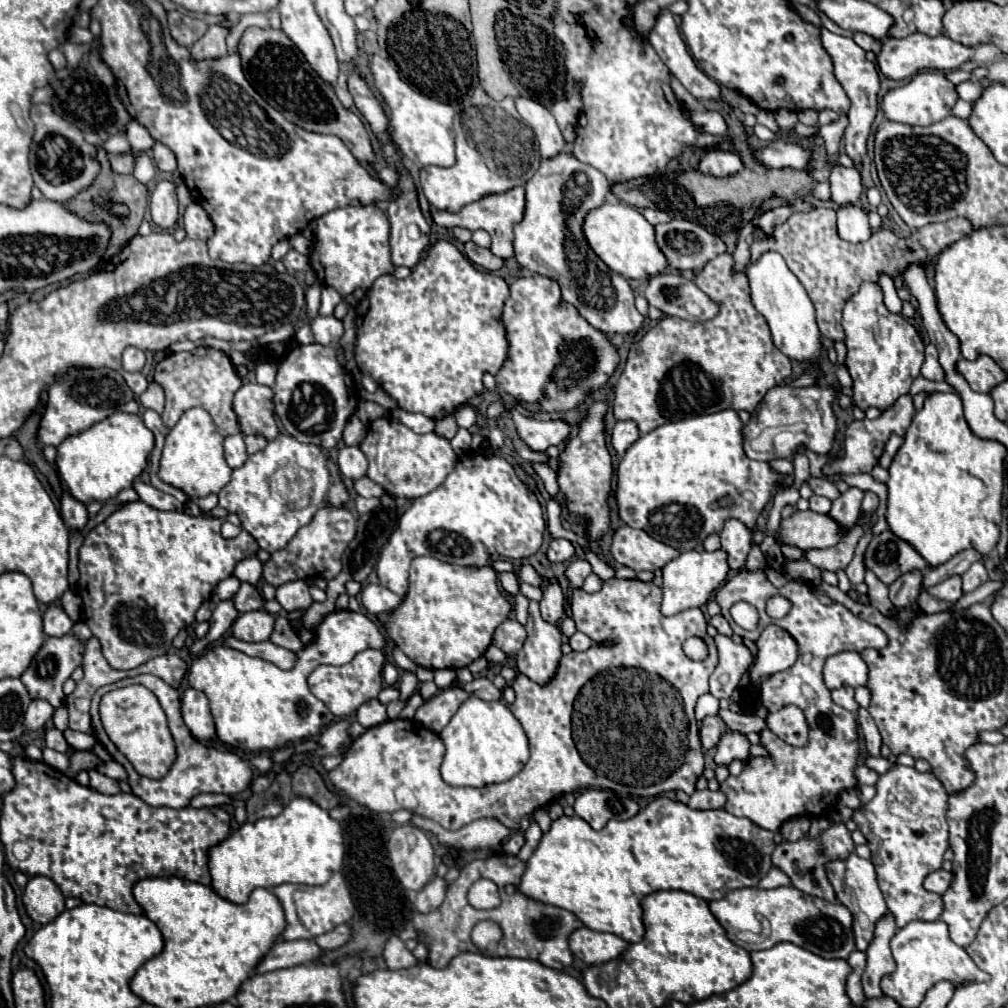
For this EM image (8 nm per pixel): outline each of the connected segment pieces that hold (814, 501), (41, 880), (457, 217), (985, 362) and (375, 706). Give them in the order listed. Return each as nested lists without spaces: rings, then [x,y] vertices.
[[[811,495],[809,499],[809,507],[815,513],[827,513],[831,509],[831,501],[827,497],[819,497],[819,495]]]
[[[31,877],[29,879],[25,893],[23,893],[23,903],[27,907],[29,917],[39,925],[53,921],[57,915],[61,915],[65,911],[63,893],[47,877]]]
[[[515,187],[507,193],[489,195],[489,197],[483,197],[481,201],[469,203],[457,213],[433,211],[433,221],[447,229],[451,229],[451,227],[465,227],[469,231],[485,229],[493,239],[493,253],[501,259],[507,259],[507,257],[513,257],[513,227],[523,219],[523,213],[525,213],[525,189]]]
[[[981,355],[975,361],[959,359],[957,371],[969,381],[971,389],[977,393],[989,393],[993,391],[1003,379],[1007,379],[1007,373],[987,355]]]
[[[371,699],[367,703],[363,703],[357,711],[357,721],[363,725],[363,727],[375,727],[379,723],[383,723],[387,719],[387,711],[385,711],[385,705],[379,703],[377,699]]]

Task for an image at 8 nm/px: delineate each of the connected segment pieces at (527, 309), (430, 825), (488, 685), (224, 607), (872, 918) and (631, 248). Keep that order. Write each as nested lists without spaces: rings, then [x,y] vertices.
[[[531,275],[521,277],[511,285],[511,297],[505,303],[503,309],[503,323],[507,327],[507,339],[509,339],[509,357],[503,365],[503,369],[497,373],[497,385],[521,401],[523,405],[537,407],[547,397],[547,413],[551,411],[565,411],[575,409],[579,403],[585,401],[585,397],[599,389],[607,379],[613,375],[615,367],[619,365],[617,349],[607,341],[607,335],[593,329],[573,305],[567,305],[561,301],[561,289],[553,279]]]
[[[413,815],[411,823],[415,827],[435,833],[443,845],[453,845],[453,847],[461,847],[461,849],[499,847],[511,835],[511,829],[505,827],[503,823],[499,823],[499,819],[479,819],[457,831],[447,831],[447,829],[439,827],[439,823],[435,823],[427,817],[421,817],[421,815]]]
[[[479,677],[479,679],[471,681],[471,683],[465,683],[463,689],[467,693],[471,693],[471,695],[477,695],[477,697],[485,699],[485,701],[499,701],[503,697],[503,693],[485,677]]]
[[[221,601],[221,603],[215,607],[215,611],[213,611],[213,615],[211,615],[211,619],[209,619],[209,631],[207,631],[207,635],[201,637],[199,641],[195,641],[189,651],[191,651],[193,655],[199,655],[201,651],[205,651],[205,647],[207,647],[209,643],[221,639],[221,637],[229,631],[229,627],[231,627],[233,621],[237,619],[237,615],[239,615],[239,613],[237,613],[237,609],[233,607],[233,601]]]
[[[851,853],[843,861],[827,863],[827,875],[829,875],[831,885],[835,887],[837,899],[853,913],[853,933],[855,933],[857,949],[859,951],[867,951],[867,947],[869,947],[869,943],[873,939],[875,923],[879,919],[883,919],[883,915],[887,915],[887,905],[885,905],[883,893],[879,891],[873,863],[869,859],[861,859],[855,853]]]
[[[612,194],[601,207],[587,213],[583,223],[583,233],[591,245],[591,249],[601,257],[601,261],[615,273],[623,275],[625,279],[643,279],[659,275],[667,269],[667,259],[659,245],[655,243],[655,229],[653,225],[631,205],[627,205]]]

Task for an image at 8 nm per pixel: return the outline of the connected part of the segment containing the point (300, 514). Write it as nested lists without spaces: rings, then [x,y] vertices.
[[[283,433],[263,451],[251,455],[243,467],[233,469],[231,481],[219,491],[219,505],[235,513],[241,519],[241,527],[269,553],[283,549],[321,507],[343,507],[347,501],[349,491],[329,451],[303,445],[295,437]]]

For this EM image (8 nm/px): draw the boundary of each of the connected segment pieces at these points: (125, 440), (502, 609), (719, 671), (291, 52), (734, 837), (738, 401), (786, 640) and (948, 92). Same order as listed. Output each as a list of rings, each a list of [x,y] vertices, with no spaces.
[[[115,411],[81,435],[67,437],[57,447],[55,465],[69,495],[87,505],[91,501],[109,501],[117,497],[119,491],[131,487],[133,481],[143,473],[151,451],[153,435],[145,427],[143,419],[139,415]]]
[[[415,557],[409,569],[409,591],[397,609],[377,615],[385,635],[415,665],[427,669],[461,669],[481,657],[491,645],[493,631],[511,613],[509,601],[497,587],[491,565],[469,569],[433,557]]]
[[[715,635],[715,645],[719,663],[709,677],[709,687],[713,697],[723,699],[729,697],[733,689],[739,685],[741,677],[753,663],[753,655],[745,645],[737,645],[725,635]]]
[[[249,27],[245,29],[239,41],[237,53],[241,57],[241,67],[247,81],[287,121],[307,131],[337,135],[361,163],[373,161],[371,141],[361,117],[341,105],[335,91],[327,83],[323,83],[319,75],[315,75],[315,71],[305,61],[303,53],[291,43],[291,39],[283,31],[271,27],[269,29]]]
[[[655,797],[645,809],[627,821],[609,821],[601,831],[591,829],[579,817],[561,817],[553,821],[549,833],[543,835],[533,857],[527,861],[519,889],[541,903],[563,907],[575,913],[585,927],[593,931],[613,933],[627,943],[639,943],[645,935],[641,901],[665,889],[693,893],[705,901],[723,899],[729,891],[757,887],[771,869],[771,853],[775,849],[773,833],[751,823],[747,817],[735,817],[725,809],[697,811],[667,797]]]
[[[723,253],[711,259],[697,273],[695,285],[715,303],[719,303],[717,315],[701,323],[685,321],[679,317],[663,317],[653,329],[643,335],[639,343],[631,345],[627,363],[617,381],[613,405],[615,419],[633,419],[639,425],[641,433],[649,433],[663,423],[687,419],[693,415],[709,415],[723,409],[745,409],[753,413],[763,395],[771,387],[785,383],[785,379],[791,375],[791,361],[771,343],[771,331],[767,327],[767,321],[751,303],[747,273],[733,271],[731,253]]]
[[[777,625],[765,627],[765,631],[757,641],[757,647],[759,647],[759,653],[751,669],[751,679],[757,685],[767,677],[771,677],[773,673],[789,669],[797,659],[795,639]]]
[[[921,71],[907,85],[891,89],[885,95],[883,111],[889,121],[899,121],[899,123],[907,123],[907,125],[931,125],[935,121],[945,119],[951,113],[957,99],[959,99],[959,95],[955,91],[955,85],[943,73]]]

